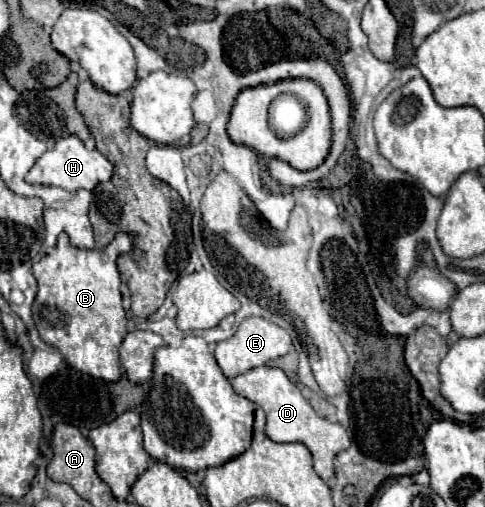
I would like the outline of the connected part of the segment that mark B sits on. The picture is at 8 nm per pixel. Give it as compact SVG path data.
M59 234L55 250L33 264L39 290L31 310L39 336L55 346L71 368L105 382L121 378L119 346L127 334L127 316L121 304L121 278L115 260L127 252L129 244L127 234L117 234L103 250L81 250L71 246L67 234Z

